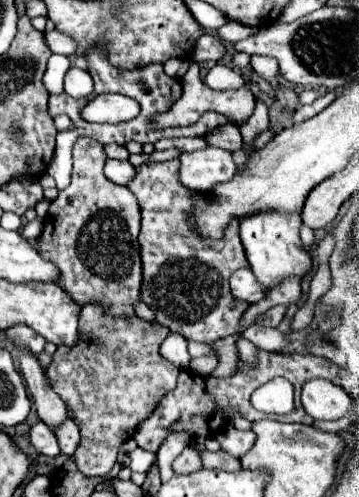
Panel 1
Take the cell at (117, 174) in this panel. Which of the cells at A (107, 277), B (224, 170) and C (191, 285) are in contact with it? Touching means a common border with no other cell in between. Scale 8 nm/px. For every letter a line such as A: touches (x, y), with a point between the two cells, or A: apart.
A: touches (108, 178)
B: apart
C: touches (133, 177)

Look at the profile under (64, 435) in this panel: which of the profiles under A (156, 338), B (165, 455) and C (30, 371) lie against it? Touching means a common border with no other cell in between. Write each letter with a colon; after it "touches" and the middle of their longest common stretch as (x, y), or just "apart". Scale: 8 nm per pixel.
A: touches (80, 434)
B: apart
C: touches (62, 424)

